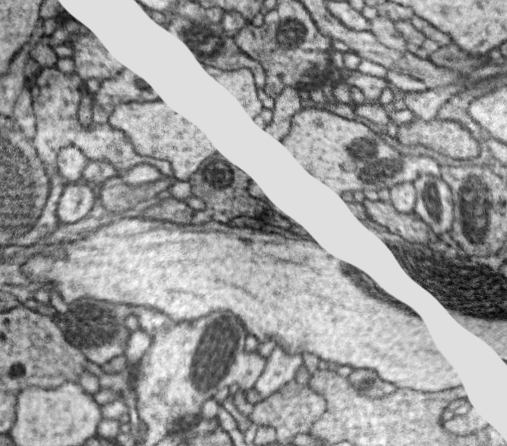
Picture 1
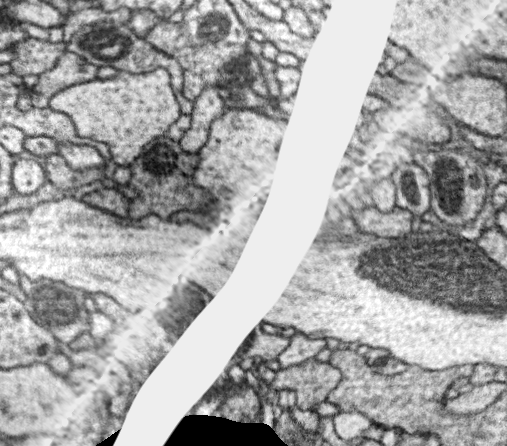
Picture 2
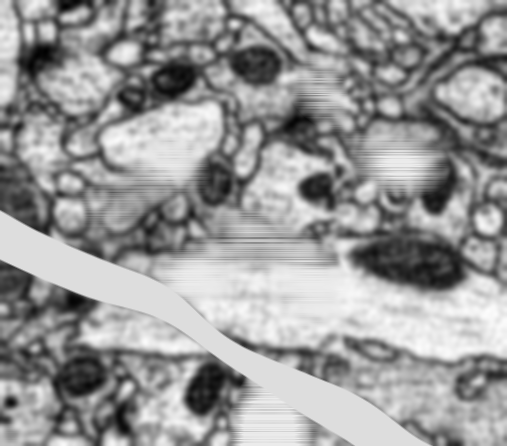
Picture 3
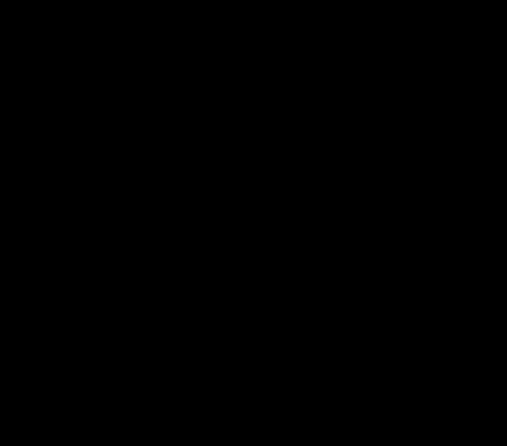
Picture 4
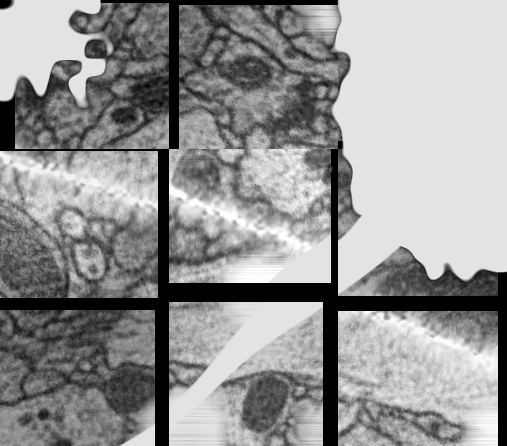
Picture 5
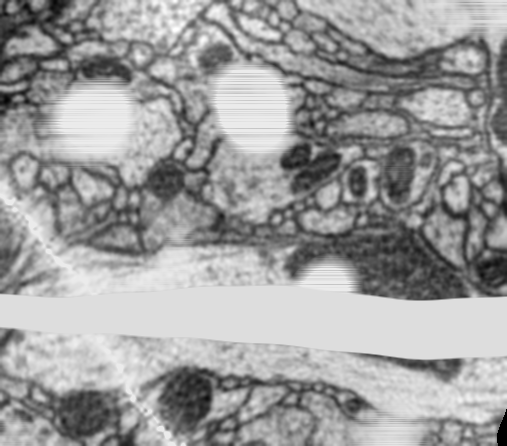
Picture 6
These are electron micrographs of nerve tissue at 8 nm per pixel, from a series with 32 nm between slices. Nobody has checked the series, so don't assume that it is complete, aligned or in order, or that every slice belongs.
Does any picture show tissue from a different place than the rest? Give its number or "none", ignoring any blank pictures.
none

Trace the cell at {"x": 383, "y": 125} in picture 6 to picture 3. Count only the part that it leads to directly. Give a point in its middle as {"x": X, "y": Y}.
{"x": 378, "y": 135}

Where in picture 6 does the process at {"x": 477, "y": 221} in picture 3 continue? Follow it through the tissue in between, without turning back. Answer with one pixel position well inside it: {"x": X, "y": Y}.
{"x": 458, "y": 195}

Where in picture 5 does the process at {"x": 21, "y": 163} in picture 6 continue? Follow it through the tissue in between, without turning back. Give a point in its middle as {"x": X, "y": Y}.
{"x": 71, "y": 223}

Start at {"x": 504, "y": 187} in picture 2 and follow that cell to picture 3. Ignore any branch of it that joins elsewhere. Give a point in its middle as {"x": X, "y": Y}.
{"x": 497, "y": 189}

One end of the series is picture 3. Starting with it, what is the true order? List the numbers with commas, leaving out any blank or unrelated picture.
3, 5, 1, 2, 6

